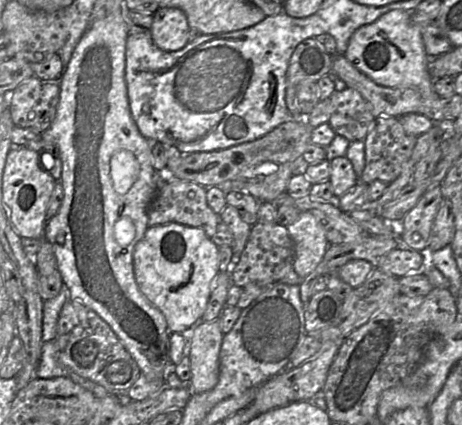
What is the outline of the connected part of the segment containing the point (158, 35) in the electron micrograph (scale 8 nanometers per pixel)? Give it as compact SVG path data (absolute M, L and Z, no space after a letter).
M159 8L153 15L151 37L162 51L182 49L188 43L189 31L187 16L179 8Z

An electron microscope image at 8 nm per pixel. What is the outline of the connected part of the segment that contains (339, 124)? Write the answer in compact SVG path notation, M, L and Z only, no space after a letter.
M350 87L335 91L330 96L332 113L328 124L336 135L348 141L360 141L366 138L375 116L371 105L361 94Z

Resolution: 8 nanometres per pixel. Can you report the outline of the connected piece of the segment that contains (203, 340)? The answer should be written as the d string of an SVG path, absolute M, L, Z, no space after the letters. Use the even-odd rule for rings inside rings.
M221 314L212 322L197 325L193 331L189 347L192 376L188 385L194 394L213 389L219 381L219 355L224 336L220 320Z

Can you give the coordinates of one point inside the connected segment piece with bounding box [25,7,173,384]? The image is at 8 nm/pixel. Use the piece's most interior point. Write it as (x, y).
(108, 180)

